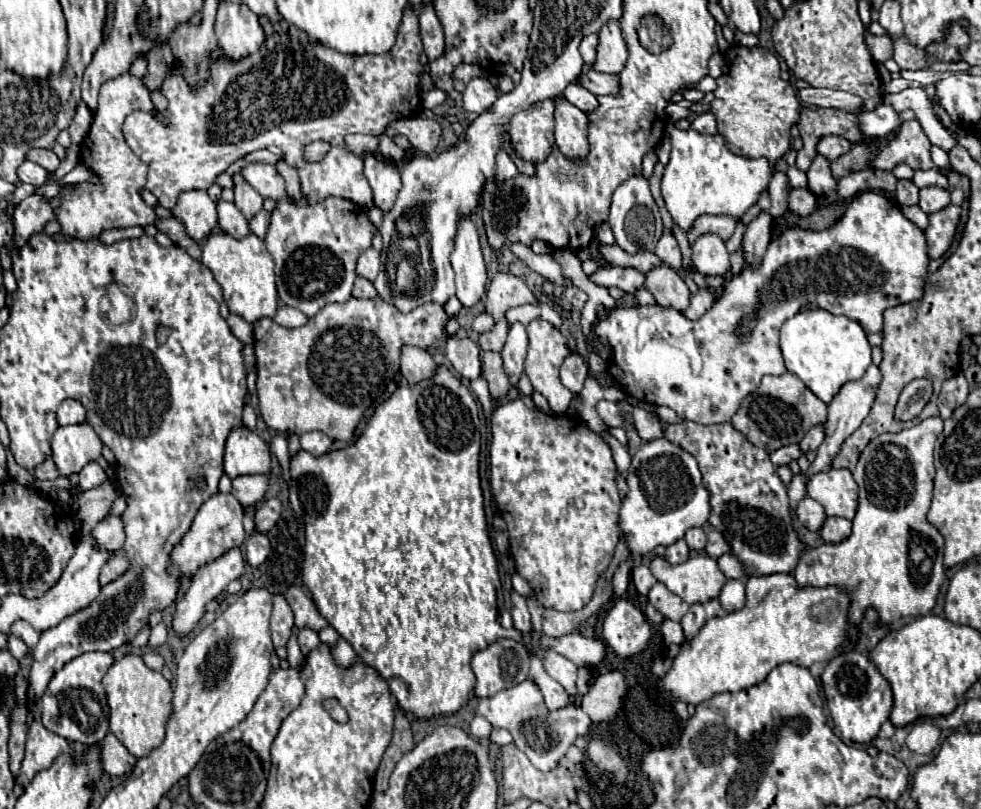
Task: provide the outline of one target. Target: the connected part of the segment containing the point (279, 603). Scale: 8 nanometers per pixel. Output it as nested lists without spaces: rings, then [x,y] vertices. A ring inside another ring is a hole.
[[[274,594],[272,598],[274,610],[272,610],[272,618],[270,618],[270,626],[272,626],[272,640],[274,646],[286,646],[288,638],[292,636],[292,628],[294,628],[294,614],[292,608],[288,606],[286,598],[282,594]]]

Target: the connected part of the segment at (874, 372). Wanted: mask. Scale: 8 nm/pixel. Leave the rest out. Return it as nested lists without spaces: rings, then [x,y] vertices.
[[[870,364],[870,368],[866,370],[866,374],[860,380],[852,380],[846,382],[840,392],[834,396],[834,400],[828,404],[828,420],[826,420],[826,440],[822,442],[822,446],[816,452],[816,460],[810,464],[808,474],[816,474],[822,470],[828,470],[832,464],[832,458],[836,456],[836,452],[840,450],[842,442],[864,422],[864,418],[868,416],[874,400],[876,400],[876,390],[880,384],[880,368],[876,364]]]

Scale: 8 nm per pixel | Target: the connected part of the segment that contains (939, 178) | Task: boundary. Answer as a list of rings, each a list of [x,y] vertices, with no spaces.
[[[936,168],[932,170],[918,170],[914,174],[914,184],[918,188],[926,188],[926,186],[940,186],[940,188],[948,188],[948,180],[942,172],[938,172]]]

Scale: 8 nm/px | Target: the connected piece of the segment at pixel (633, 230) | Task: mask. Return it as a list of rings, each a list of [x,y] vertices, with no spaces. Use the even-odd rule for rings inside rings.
[[[634,174],[632,178],[628,178],[626,182],[622,182],[616,188],[616,192],[612,196],[608,224],[610,224],[612,232],[614,232],[616,244],[620,248],[624,248],[628,254],[654,252],[656,242],[662,236],[662,218],[660,218],[660,210],[656,206],[656,200],[650,194],[648,180],[642,174]]]

